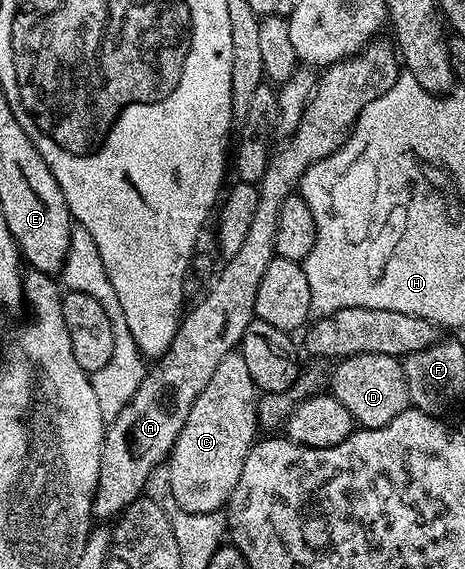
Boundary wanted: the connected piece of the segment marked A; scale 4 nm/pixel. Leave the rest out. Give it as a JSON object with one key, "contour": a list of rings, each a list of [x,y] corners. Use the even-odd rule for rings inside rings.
{"contour":[[[380,41],[369,42],[359,53],[325,67],[319,75],[298,128],[290,135],[290,140],[285,141],[288,143],[268,159],[268,167],[258,184],[258,208],[254,211],[254,220],[250,220],[250,232],[246,232],[242,248],[223,263],[216,283],[205,292],[204,299],[181,317],[170,348],[147,367],[142,384],[138,384],[138,392],[130,396],[126,408],[122,408],[122,412],[105,425],[98,484],[92,501],[93,519],[115,519],[145,493],[144,485],[152,469],[171,455],[178,432],[182,432],[182,424],[186,424],[186,416],[190,416],[194,400],[198,400],[202,388],[210,384],[214,368],[218,368],[220,361],[239,347],[246,328],[254,320],[258,284],[266,272],[266,264],[270,264],[276,252],[274,236],[282,200],[294,193],[294,187],[306,168],[330,156],[348,139],[362,108],[388,92],[402,73],[393,45],[389,41]]]}

